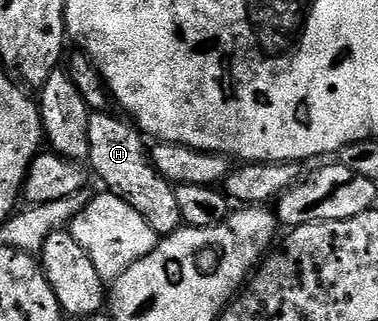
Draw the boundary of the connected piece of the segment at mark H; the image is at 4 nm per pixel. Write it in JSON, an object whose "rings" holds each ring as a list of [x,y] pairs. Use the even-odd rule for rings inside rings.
{"rings":[[[109,111],[90,114],[86,155],[89,171],[93,175],[95,172],[106,183],[103,184],[105,191],[124,198],[132,210],[138,211],[156,235],[160,238],[171,236],[175,230],[183,227],[180,205],[174,193],[175,185],[169,184],[154,168],[143,133],[133,123],[125,119],[117,120],[110,115]]]}

